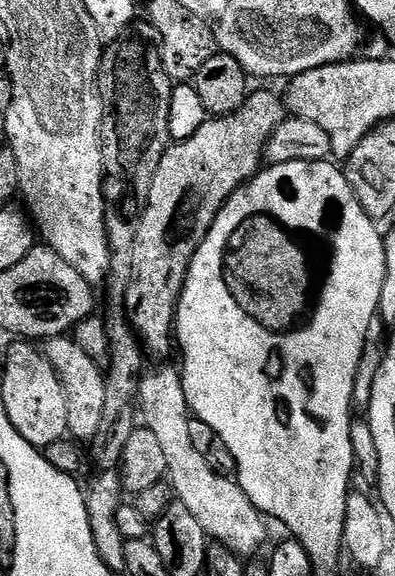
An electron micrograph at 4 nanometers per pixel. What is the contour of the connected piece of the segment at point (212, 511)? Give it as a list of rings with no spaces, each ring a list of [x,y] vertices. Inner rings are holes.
[[[169,365],[158,366],[161,367],[158,371],[150,370],[141,379],[139,407],[142,412],[145,410],[144,426],[155,433],[163,449],[169,470],[167,479],[173,488],[176,502],[187,505],[187,509],[195,513],[195,519],[199,521],[199,525],[203,525],[210,540],[218,541],[237,552],[238,556],[256,556],[260,552],[257,550],[264,545],[265,538],[269,535],[265,528],[266,516],[254,507],[240,483],[211,469],[211,465],[207,465],[206,459],[197,452],[195,445],[191,445],[191,412],[187,405],[187,393],[183,391],[181,372],[176,366],[165,366]]]

